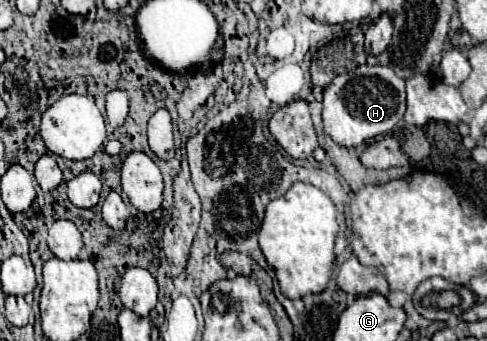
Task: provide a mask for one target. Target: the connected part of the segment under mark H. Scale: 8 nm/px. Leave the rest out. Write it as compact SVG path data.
M360 65L350 73L334 77L324 89L324 131L340 145L360 147L370 139L390 133L406 111L404 81L384 65Z

